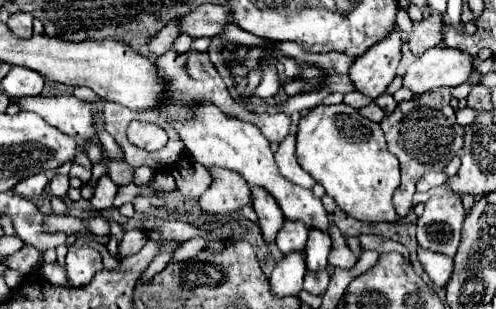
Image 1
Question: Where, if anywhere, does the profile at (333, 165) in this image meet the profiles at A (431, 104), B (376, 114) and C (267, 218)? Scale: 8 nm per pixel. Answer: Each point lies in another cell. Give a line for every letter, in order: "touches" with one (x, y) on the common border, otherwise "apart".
A: touches (399, 168)
B: touches (368, 117)
C: apart

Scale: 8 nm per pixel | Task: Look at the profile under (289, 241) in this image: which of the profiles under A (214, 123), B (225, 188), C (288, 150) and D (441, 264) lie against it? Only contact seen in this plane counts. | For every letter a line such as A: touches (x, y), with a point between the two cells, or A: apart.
A: touches (299, 221)
B: apart
C: apart
D: apart

